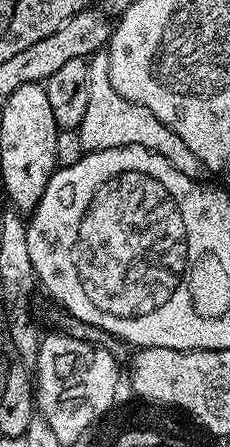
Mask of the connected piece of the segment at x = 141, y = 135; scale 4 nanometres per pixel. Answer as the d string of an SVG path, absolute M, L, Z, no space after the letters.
M100 52L90 59L89 62L89 105L85 107L85 120L81 120L78 131L81 136L81 144L84 151L108 150L109 148L121 148L122 146L140 146L146 150L152 150L157 156L165 156L177 172L185 172L185 176L202 179L208 173L205 164L189 152L185 140L177 136L149 108L141 108L141 104L133 104L125 100L113 88L113 84L107 78L109 60L106 53Z

